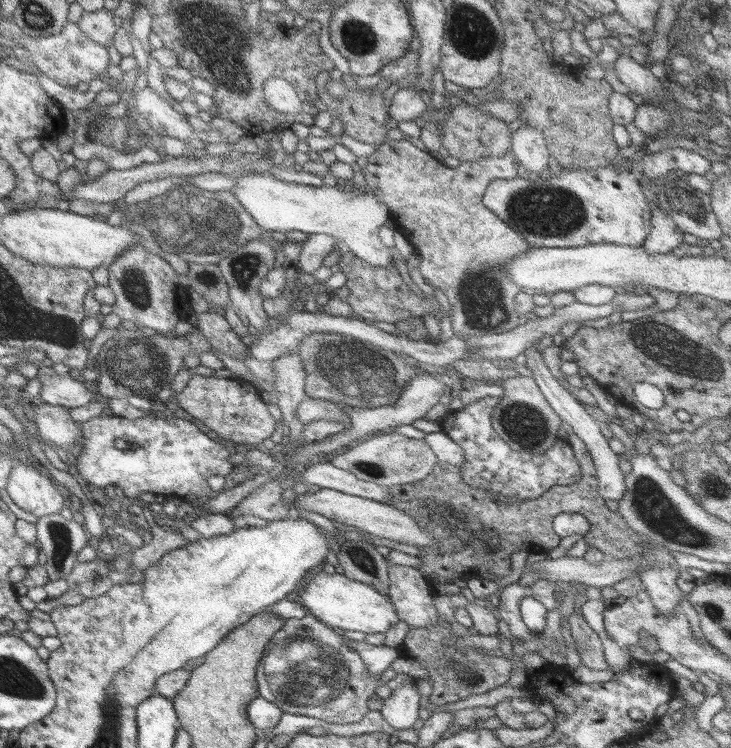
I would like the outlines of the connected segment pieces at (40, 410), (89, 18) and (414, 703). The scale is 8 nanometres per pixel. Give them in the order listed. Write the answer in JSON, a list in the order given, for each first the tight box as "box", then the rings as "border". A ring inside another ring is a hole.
[{"box":[29,401,81,450],"border":[[[32,401],[33,407],[29,415],[37,424],[38,434],[42,440],[60,450],[67,449],[74,442],[81,443],[81,430],[79,424],[72,420],[70,408]]]},{"box":[77,8,117,47],"border":[[[106,8],[98,12],[84,12],[77,25],[90,40],[109,47],[114,44],[117,29],[113,16],[113,12]]]},{"box":[380,680,420,732],"border":[[[415,680],[412,684],[404,684],[392,691],[380,710],[383,719],[391,726],[393,732],[409,730],[413,724],[420,721],[420,694]]]}]

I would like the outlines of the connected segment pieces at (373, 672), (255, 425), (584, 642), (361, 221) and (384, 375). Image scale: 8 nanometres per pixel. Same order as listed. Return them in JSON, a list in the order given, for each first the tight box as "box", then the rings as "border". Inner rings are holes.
[{"box":[336,629,400,677],"border":[[[336,629],[336,633],[340,634],[340,637],[362,658],[370,677],[381,677],[382,673],[388,670],[391,664],[400,657],[397,648],[389,648],[385,645],[372,646],[365,641],[349,640],[341,629]]]},{"box":[169,374,277,448],"border":[[[193,374],[188,381],[186,388],[179,393],[174,393],[169,402],[174,402],[180,409],[184,410],[194,416],[196,420],[200,420],[204,426],[208,426],[220,440],[230,440],[234,444],[248,444],[250,448],[254,447],[254,444],[260,444],[266,438],[272,436],[274,428],[276,428],[277,420],[271,416],[268,411],[267,404],[262,400],[259,394],[259,390],[250,382],[240,380],[238,377],[234,378],[218,378],[210,376],[202,376]]]},{"box":[568,611,608,670],"border":[[[578,611],[568,617],[570,624],[570,634],[576,641],[578,653],[582,659],[582,666],[592,670],[607,670],[608,666],[604,660],[602,642],[598,634],[588,626],[582,614]]]},{"box":[230,174,393,269],"border":[[[248,174],[236,178],[236,184],[230,191],[246,211],[266,233],[268,232],[305,232],[306,234],[333,236],[344,242],[344,250],[354,254],[363,262],[387,269],[392,265],[392,248],[382,243],[378,236],[379,228],[393,219],[386,205],[380,203],[374,195],[362,190],[323,185],[322,187],[304,186],[304,184],[286,183],[270,174]]]},{"box":[299,334,423,408],"border":[[[309,334],[301,340],[299,355],[306,373],[305,393],[313,399],[344,406],[375,408],[394,405],[401,390],[423,371],[406,355],[365,344],[341,334]]]}]

